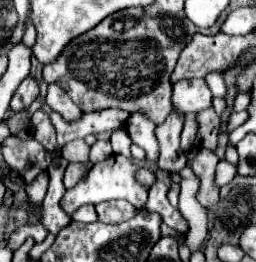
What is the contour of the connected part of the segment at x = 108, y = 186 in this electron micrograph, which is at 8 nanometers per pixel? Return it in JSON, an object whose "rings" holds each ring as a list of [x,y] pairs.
{"rings":[[[120,154],[111,155],[106,161],[96,163],[94,169],[90,171],[88,179],[86,179],[86,181],[80,181],[74,189],[70,189],[70,191],[64,195],[64,199],[62,199],[62,209],[64,209],[68,215],[72,215],[72,213],[74,213],[80,205],[84,205],[84,203],[96,205],[96,203],[108,201],[108,199],[126,199],[126,201],[130,201],[134,207],[142,207],[144,201],[148,199],[148,187],[142,185],[142,183],[136,179],[136,173],[138,173],[140,169],[142,169],[142,167],[134,165],[128,157],[124,157]]]}

